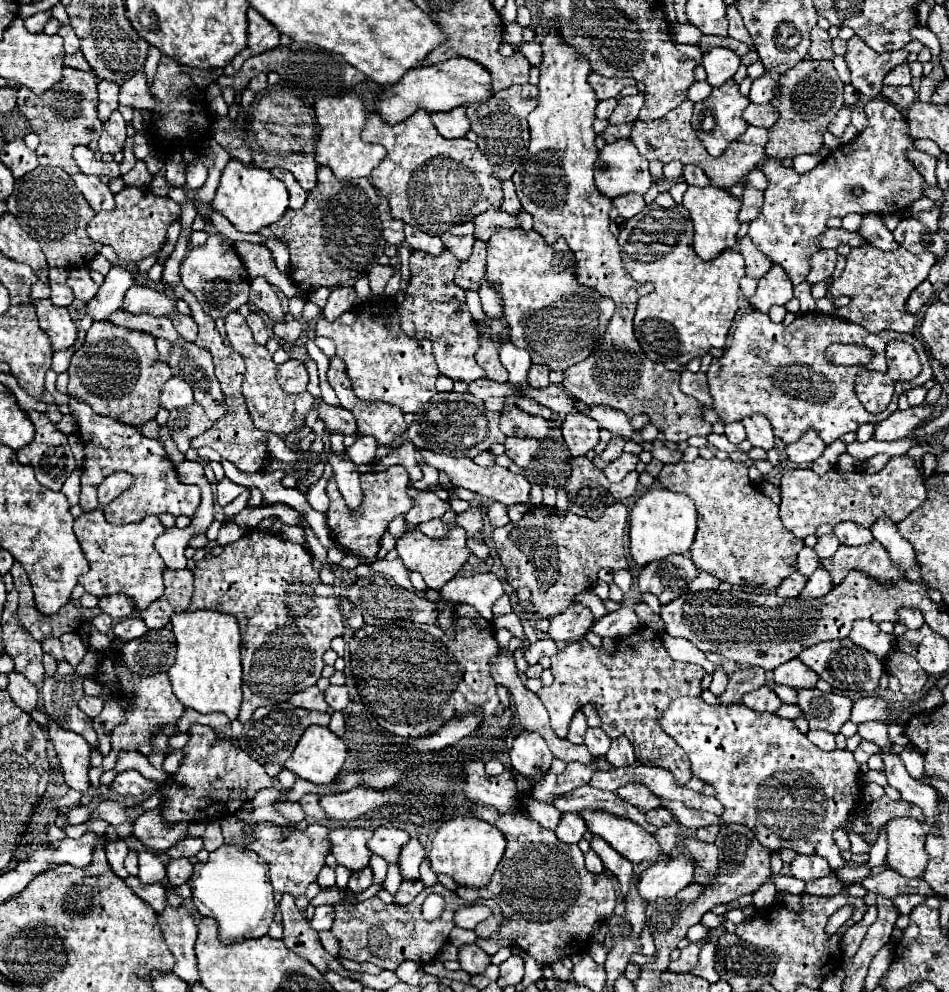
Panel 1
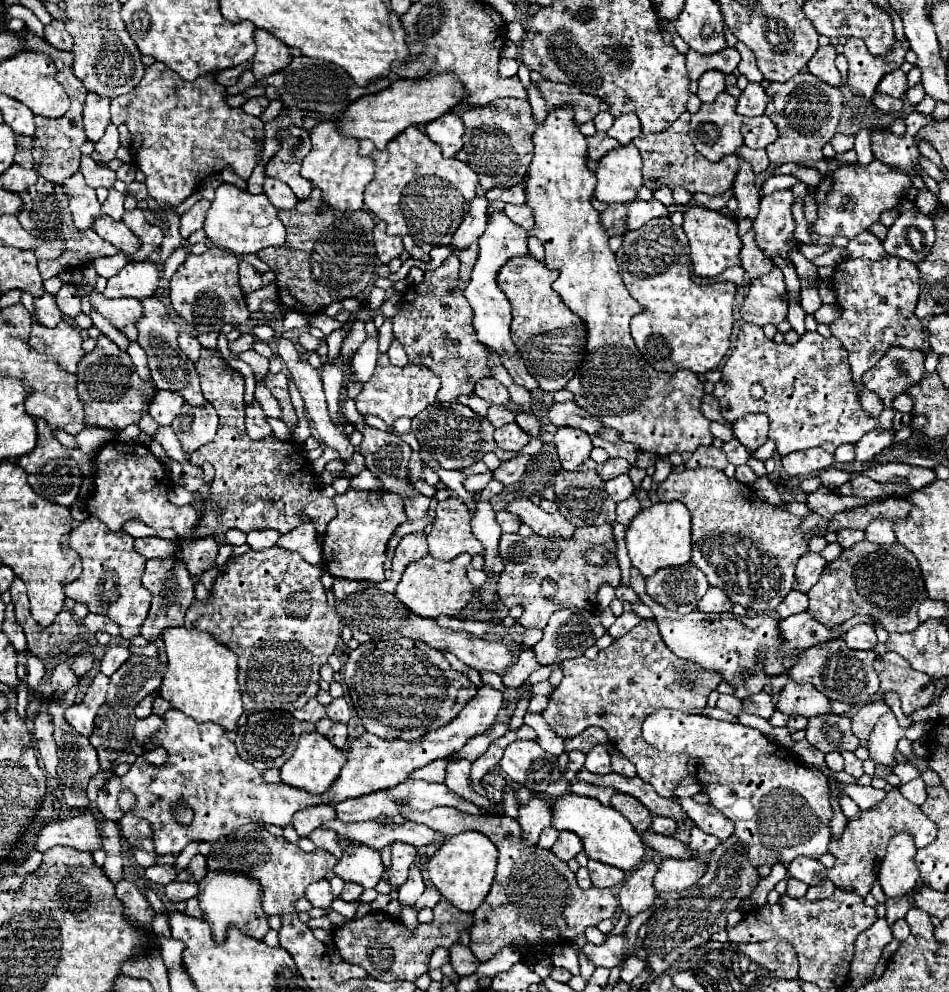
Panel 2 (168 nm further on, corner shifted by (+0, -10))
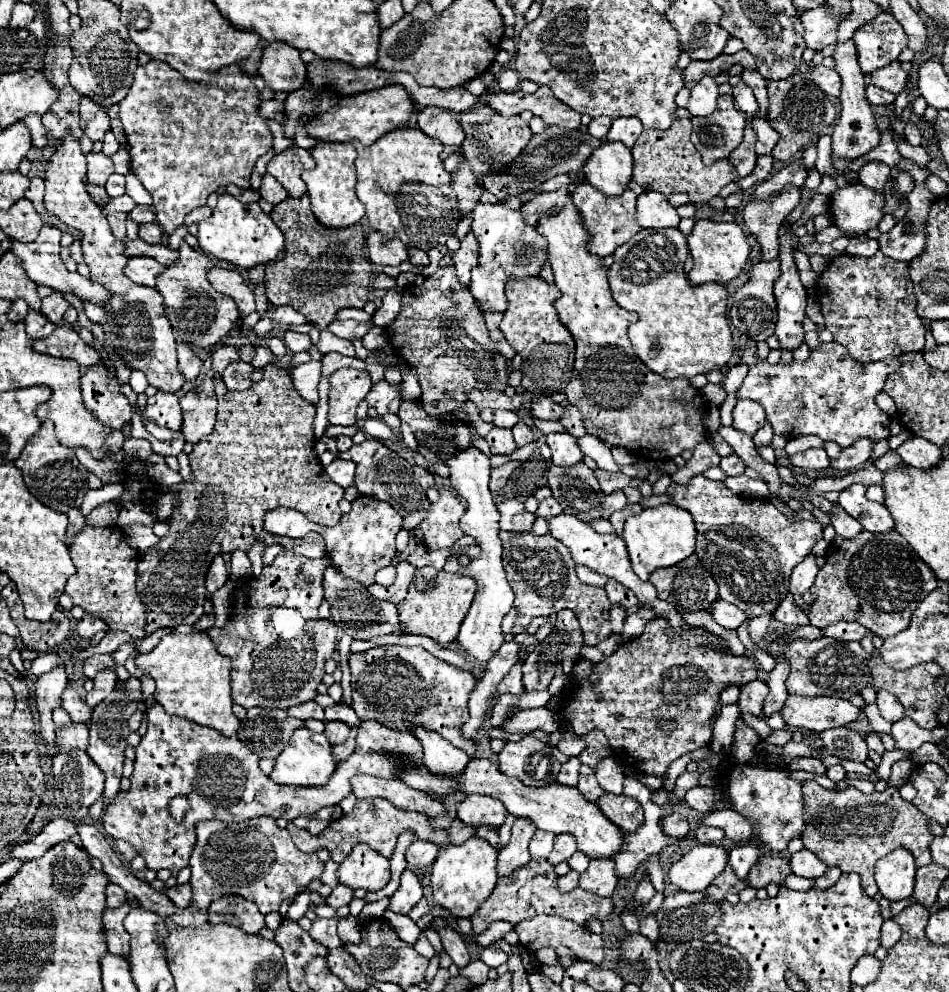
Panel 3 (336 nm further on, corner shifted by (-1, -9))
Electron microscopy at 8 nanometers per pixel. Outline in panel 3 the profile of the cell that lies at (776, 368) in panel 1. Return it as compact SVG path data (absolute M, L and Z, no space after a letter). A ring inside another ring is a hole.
M748 339L748 343L742 349L742 361L750 365L750 371L742 383L742 387L736 391L736 399L750 399L764 407L768 423L772 425L776 435L782 435L786 439L804 437L804 435L818 435L824 441L834 441L840 447L850 447L856 439L868 437L872 441L888 439L890 437L890 417L884 411L878 411L878 405L874 403L874 397L882 393L884 381L890 373L900 369L898 357L888 357L874 363L858 363L854 361L844 347L840 347L836 341L820 343L816 349L810 351L810 357L806 361L792 361L792 363L776 363L770 365L766 359L760 359L756 355L756 341Z

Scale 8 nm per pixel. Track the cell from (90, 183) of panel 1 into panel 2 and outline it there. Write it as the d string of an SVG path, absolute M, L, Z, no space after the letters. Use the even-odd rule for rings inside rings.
M101 216L95 220L95 232L111 242L115 248L119 248L127 258L133 258L133 254L139 250L139 238L123 224L123 222L115 222L109 216Z

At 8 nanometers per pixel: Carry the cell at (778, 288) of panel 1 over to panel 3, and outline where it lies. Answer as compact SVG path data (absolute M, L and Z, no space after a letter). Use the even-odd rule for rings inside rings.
M760 261L752 273L746 285L742 285L736 293L734 293L734 305L730 307L730 321L732 325L748 335L750 339L756 341L766 341L772 333L774 333L774 323L776 323L776 301L774 301L774 293L772 293L772 285L774 281L780 277L780 261Z

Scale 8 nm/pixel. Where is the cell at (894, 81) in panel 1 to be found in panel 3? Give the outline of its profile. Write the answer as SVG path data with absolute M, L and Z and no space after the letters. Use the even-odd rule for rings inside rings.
M894 61L890 63L888 67L882 67L882 69L876 69L872 75L870 75L870 83L880 87L880 89L886 89L894 95L898 95L904 87L906 87L906 79L908 75L902 71L900 63Z

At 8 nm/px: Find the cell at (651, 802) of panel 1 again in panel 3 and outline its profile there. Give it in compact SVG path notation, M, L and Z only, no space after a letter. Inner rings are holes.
M604 793L600 801L596 801L596 805L612 823L616 823L626 833L640 829L640 825L644 823L644 811L640 809L640 803L632 797Z

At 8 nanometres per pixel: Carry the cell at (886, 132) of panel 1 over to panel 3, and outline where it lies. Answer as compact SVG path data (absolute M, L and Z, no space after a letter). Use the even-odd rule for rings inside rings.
M852 181L830 195L828 211L842 233L864 235L884 217L884 193Z

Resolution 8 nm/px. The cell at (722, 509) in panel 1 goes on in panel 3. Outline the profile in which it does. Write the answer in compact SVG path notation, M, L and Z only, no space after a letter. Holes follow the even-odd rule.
M702 473L690 483L672 483L666 491L670 503L690 511L696 523L696 555L712 573L718 585L718 597L734 603L750 619L772 615L788 595L790 573L812 547L822 539L822 527L814 521L790 521L768 499L746 499L726 487L724 481L712 481Z

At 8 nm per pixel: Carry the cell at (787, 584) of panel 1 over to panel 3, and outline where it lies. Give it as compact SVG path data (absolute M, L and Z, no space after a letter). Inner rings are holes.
M788 593L788 595L784 597L784 601L778 605L778 609L774 611L774 617L776 617L776 621L784 623L786 627L810 625L808 615L806 615L798 605L796 605L796 601L794 601L794 595L792 595L792 593Z

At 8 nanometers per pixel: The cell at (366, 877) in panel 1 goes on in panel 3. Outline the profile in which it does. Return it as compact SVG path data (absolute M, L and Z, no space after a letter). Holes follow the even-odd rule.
M336 885L336 887L332 889L332 895L326 899L326 903L328 903L330 907L338 909L338 907L342 907L342 905L348 905L352 899L354 899L354 889L348 889L346 885Z

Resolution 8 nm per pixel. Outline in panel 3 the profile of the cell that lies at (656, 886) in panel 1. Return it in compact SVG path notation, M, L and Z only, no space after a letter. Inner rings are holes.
M696 845L670 865L668 877L676 889L704 891L726 867L728 851L720 845Z

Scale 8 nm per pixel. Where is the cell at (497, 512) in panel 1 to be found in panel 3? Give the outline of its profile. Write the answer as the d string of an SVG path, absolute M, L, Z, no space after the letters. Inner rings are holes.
M506 499L498 503L498 511L500 511L500 529L512 531L512 533L530 531L536 519L536 515L528 513L524 509L524 503L518 499Z

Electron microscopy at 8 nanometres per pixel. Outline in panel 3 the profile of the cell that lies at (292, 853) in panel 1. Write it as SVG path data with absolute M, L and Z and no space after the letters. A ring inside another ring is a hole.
M256 817L242 823L200 821L196 835L198 843L190 855L194 909L208 909L212 897L218 895L242 895L254 901L260 913L268 915L278 911L284 899L296 897L302 887L320 879L324 871L324 863L316 853L302 853L288 837L288 831L280 829L272 817Z

